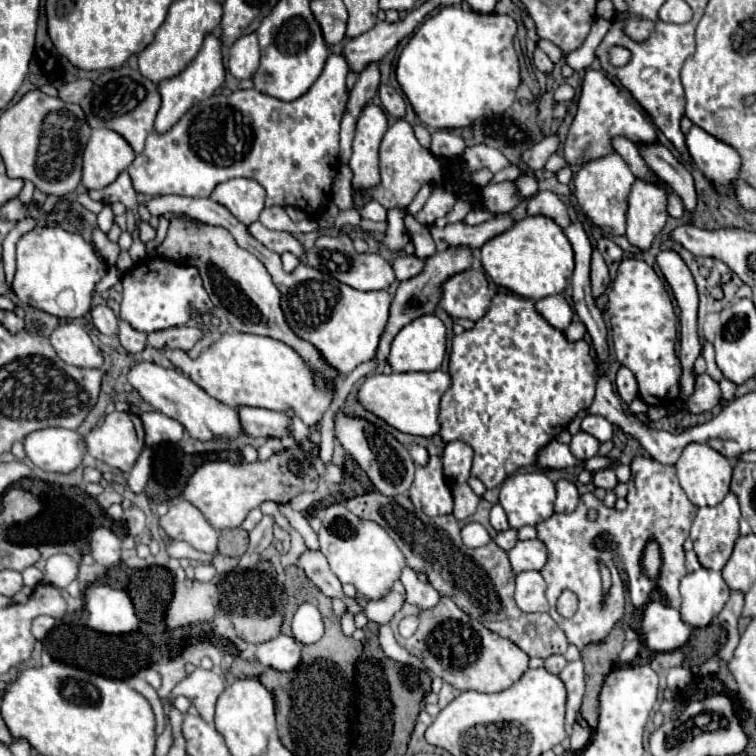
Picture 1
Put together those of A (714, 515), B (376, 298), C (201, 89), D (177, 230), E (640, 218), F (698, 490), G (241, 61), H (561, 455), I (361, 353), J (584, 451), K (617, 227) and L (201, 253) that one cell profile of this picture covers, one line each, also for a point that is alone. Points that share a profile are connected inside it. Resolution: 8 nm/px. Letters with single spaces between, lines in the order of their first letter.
A
B I
C
D L
E
F
G
H
J
K

